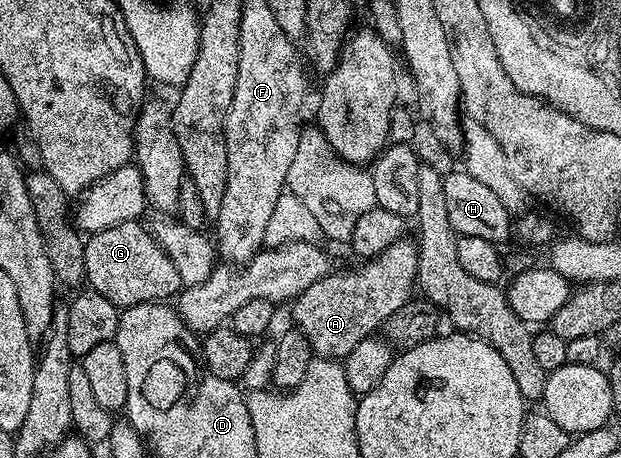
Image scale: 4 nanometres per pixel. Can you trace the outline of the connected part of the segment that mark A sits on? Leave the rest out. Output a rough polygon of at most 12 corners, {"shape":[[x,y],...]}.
{"shape":[[402,237],[292,300],[314,356],[344,360],[414,294]]}

